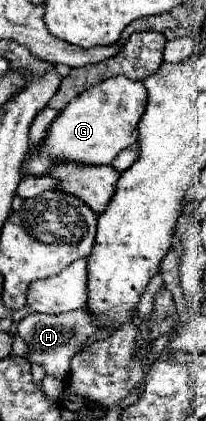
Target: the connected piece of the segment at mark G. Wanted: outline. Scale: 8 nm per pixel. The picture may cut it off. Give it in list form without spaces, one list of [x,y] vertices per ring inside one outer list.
[[[112,76],[90,90],[76,96],[50,124],[46,138],[26,152],[22,176],[46,176],[58,164],[84,164],[108,166],[116,154],[138,140],[138,122],[146,108],[146,88],[142,82],[132,82],[126,76]]]

